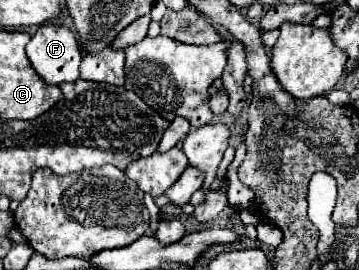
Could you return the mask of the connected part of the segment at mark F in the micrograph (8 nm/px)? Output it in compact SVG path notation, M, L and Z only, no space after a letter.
M42 25L38 27L38 31L34 33L34 37L30 39L30 43L26 45L26 55L34 67L34 71L40 75L40 79L48 85L60 85L64 81L74 83L80 79L80 61L82 61L82 53L76 41L76 35L64 27L64 25Z

